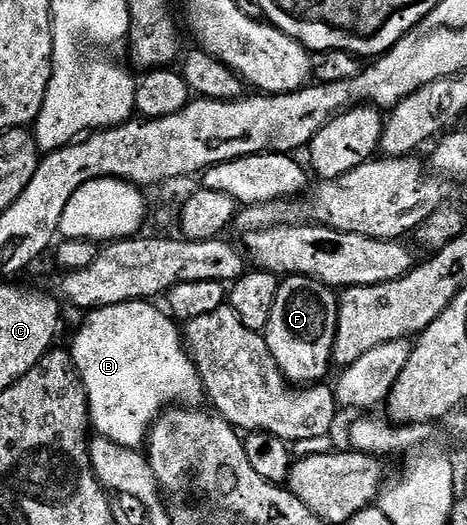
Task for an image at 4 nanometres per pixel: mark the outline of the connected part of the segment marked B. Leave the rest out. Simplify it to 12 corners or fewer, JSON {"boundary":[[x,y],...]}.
{"boundary":[[144,300],[95,308],[74,367],[93,431],[131,450],[202,379]]}

